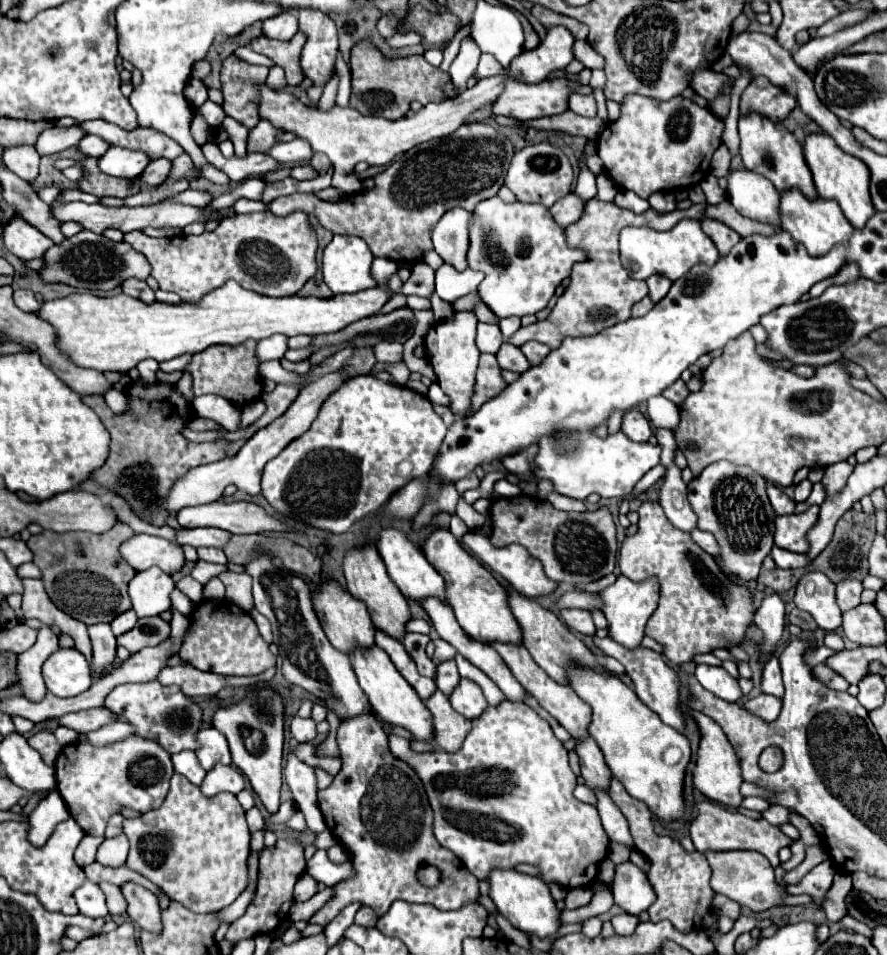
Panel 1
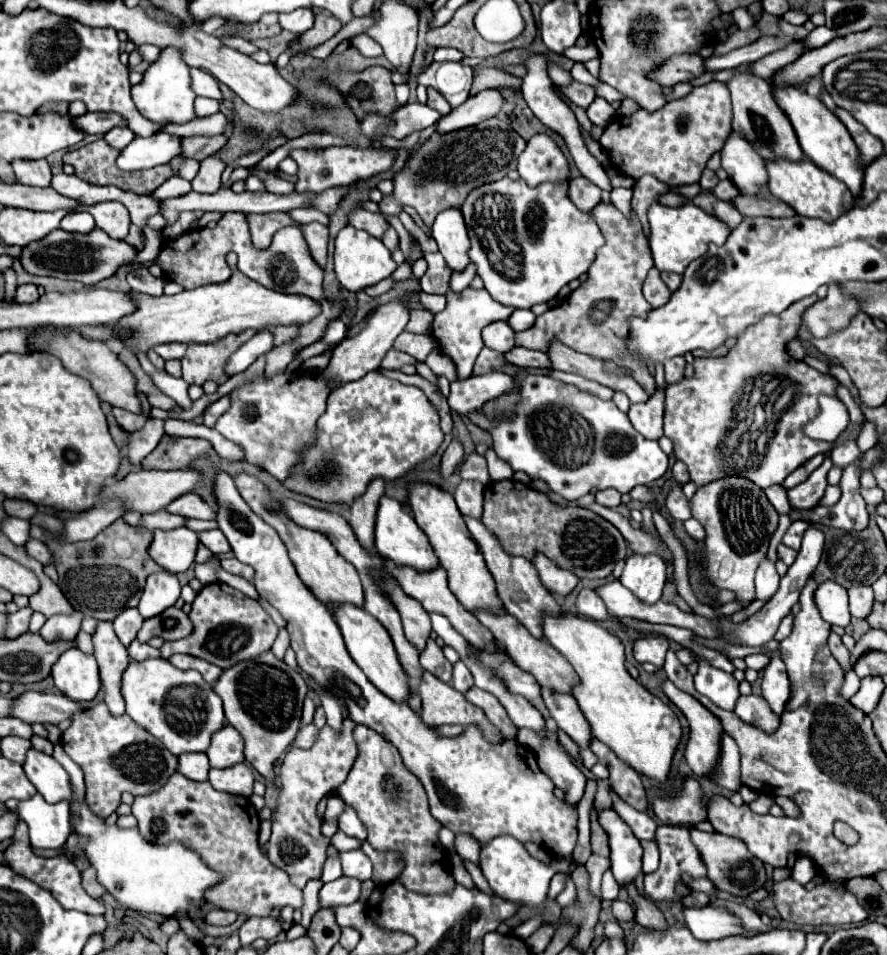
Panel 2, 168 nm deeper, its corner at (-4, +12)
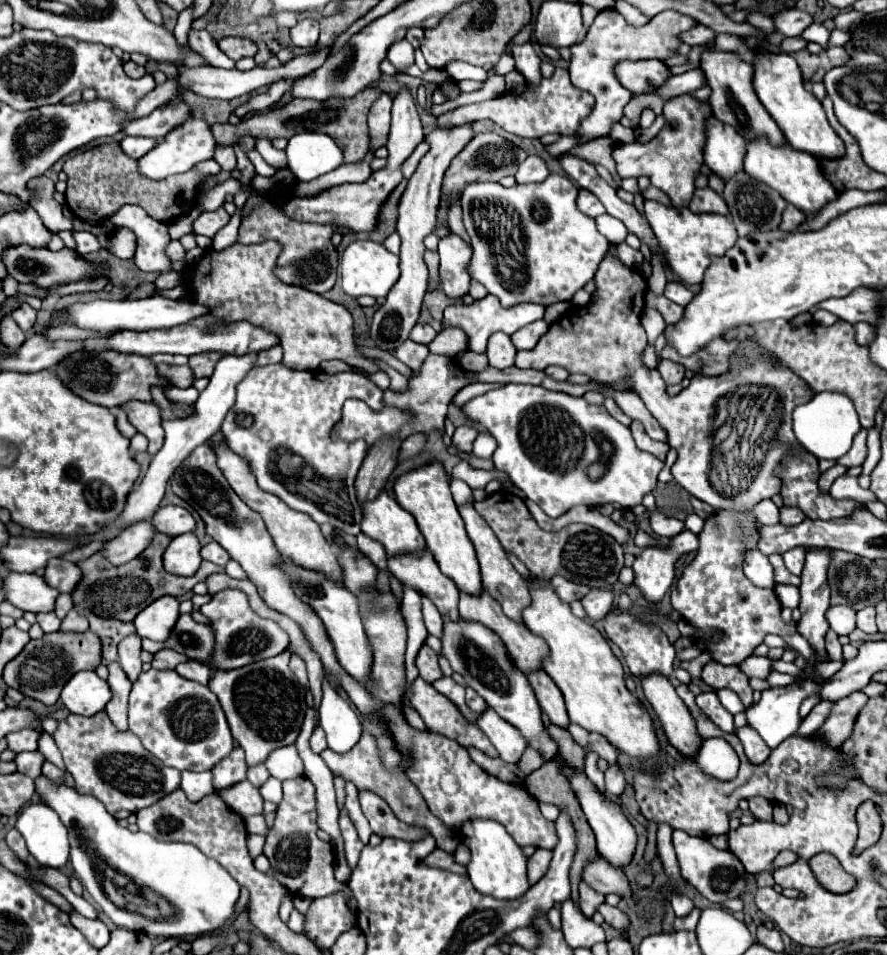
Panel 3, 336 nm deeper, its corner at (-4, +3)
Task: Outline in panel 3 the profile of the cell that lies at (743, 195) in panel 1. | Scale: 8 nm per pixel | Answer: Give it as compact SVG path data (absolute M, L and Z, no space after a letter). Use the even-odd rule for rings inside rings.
M715 117L707 121L707 145L705 145L705 163L707 167L719 175L723 181L729 181L743 171L745 159L745 141L729 129L729 125L721 125Z

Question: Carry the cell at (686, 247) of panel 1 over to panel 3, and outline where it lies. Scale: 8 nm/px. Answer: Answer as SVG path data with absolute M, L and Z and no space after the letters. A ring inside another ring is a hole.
M645 201L645 217L659 241L659 249L665 257L667 267L677 275L685 285L697 285L703 279L705 269L711 263L711 257L725 255L737 241L737 229L731 219L721 215L701 213L695 215L687 207L665 207L657 201Z

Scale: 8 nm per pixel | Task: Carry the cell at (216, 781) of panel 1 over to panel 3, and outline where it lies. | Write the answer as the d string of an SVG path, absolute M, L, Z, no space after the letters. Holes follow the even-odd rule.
M241 781L227 789L219 789L217 793L233 811L241 813L241 817L263 813L263 797L259 795L259 789L253 787L249 781Z

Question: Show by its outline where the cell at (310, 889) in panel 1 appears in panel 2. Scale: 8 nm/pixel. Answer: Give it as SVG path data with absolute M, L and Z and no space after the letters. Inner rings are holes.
M311 880L311 882L303 888L303 906L301 906L303 918L301 918L301 926L303 926L305 930L309 928L313 914L321 908L321 906L319 906L319 890L321 890L321 886L323 886L321 880Z

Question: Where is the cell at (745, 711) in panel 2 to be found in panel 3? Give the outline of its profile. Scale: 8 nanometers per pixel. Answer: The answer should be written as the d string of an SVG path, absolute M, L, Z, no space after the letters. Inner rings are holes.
M745 725L741 729L737 729L737 737L741 739L743 747L745 747L745 753L751 761L755 763L761 763L769 757L771 749L765 745L765 741L757 735L757 731L751 727L751 725Z

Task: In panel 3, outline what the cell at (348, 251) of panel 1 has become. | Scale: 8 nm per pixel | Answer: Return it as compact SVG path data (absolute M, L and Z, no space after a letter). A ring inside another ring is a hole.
M353 241L341 255L341 281L343 291L351 297L371 295L371 297L385 297L389 289L399 279L399 257L389 253L381 243L375 241Z

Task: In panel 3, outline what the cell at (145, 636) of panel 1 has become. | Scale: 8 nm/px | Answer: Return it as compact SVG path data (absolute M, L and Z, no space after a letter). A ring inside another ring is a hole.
M181 615L165 641L143 639L143 649L149 653L157 653L165 647L193 659L205 659L213 651L213 631L201 623L195 623L191 615Z

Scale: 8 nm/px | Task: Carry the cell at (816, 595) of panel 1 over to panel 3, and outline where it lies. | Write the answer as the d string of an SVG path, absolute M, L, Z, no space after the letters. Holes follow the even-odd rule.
M833 605L825 617L837 635L849 635L855 629L855 611L849 605Z

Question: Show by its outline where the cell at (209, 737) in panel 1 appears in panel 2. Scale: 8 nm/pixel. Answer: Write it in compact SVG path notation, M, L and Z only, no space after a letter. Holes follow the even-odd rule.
M231 726L221 728L219 732L213 734L207 756L209 756L211 768L229 768L239 762L245 762L243 736Z

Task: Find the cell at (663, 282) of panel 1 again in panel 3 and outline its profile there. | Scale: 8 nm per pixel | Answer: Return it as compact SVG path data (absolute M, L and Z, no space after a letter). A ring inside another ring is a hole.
M669 281L667 283L667 287L665 287L665 297L667 299L671 299L673 303L677 303L677 305L687 305L691 299L693 299L693 293L685 287L685 285L681 285L681 283L675 283L675 281Z

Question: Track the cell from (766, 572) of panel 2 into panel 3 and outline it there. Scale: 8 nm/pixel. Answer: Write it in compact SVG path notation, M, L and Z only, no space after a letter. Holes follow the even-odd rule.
M757 551L757 553L747 553L745 561L743 561L743 571L745 575L757 585L757 587L765 587L765 589L773 589L775 581L773 581L773 567L769 563L769 559Z

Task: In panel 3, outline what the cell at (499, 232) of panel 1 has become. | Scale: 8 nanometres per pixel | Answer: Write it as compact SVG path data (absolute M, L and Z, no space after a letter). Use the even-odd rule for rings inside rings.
M549 175L543 183L503 187L499 183L471 183L461 193L463 223L471 237L473 257L469 261L469 275L477 279L491 295L495 295L503 307L515 307L521 303L553 305L559 301L571 301L571 297L593 279L597 265L609 249L609 241L597 231L595 219L583 215L577 205L577 187L571 179L561 175Z

